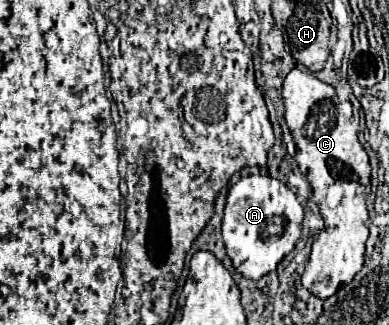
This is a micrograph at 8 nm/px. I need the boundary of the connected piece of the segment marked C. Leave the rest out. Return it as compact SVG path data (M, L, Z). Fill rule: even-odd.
M293 69L283 81L283 103L285 121L297 145L295 161L311 183L313 199L325 221L305 265L303 287L315 297L327 299L341 285L349 285L363 267L365 241L369 237L369 213L365 207L365 199L371 193L369 155L357 139L359 111L349 101L341 101L335 89L315 75Z

